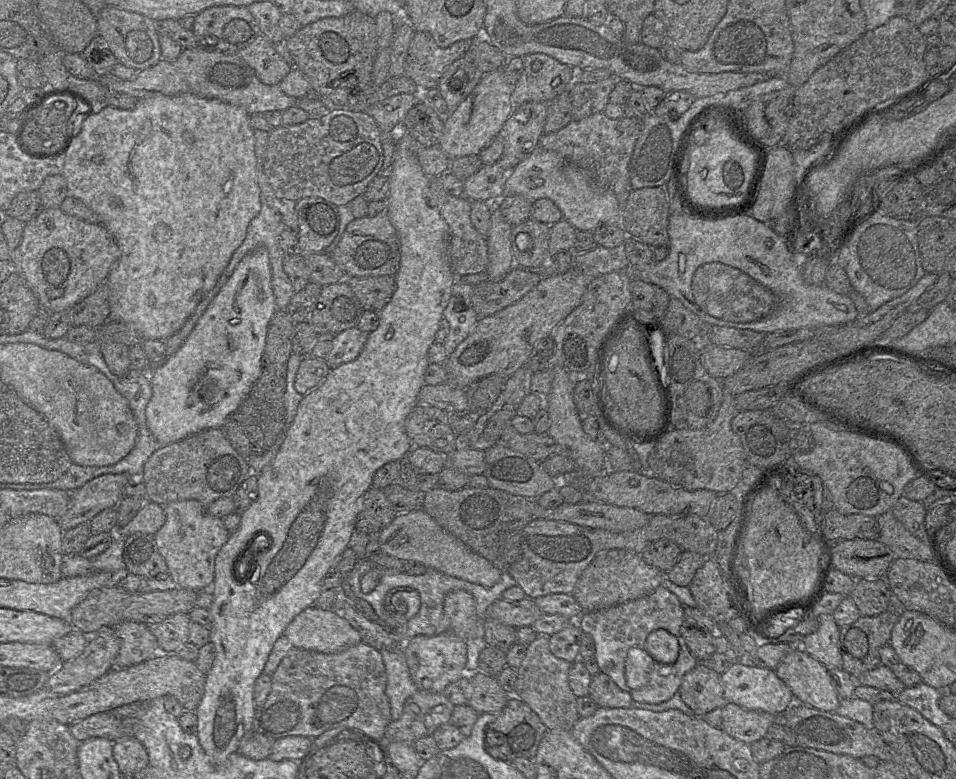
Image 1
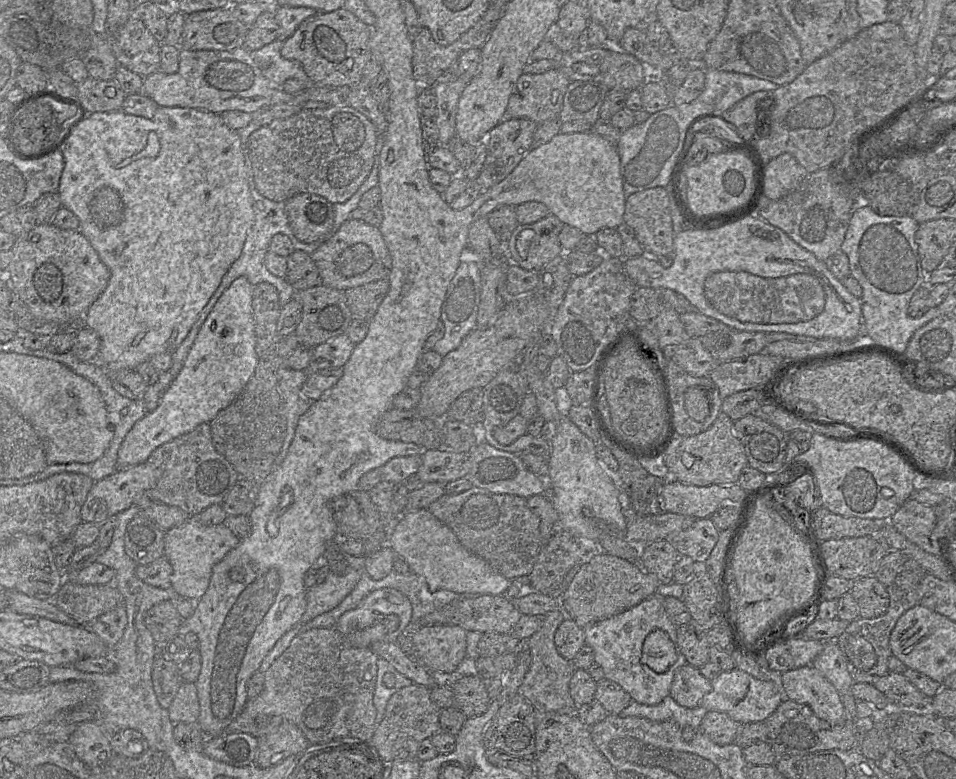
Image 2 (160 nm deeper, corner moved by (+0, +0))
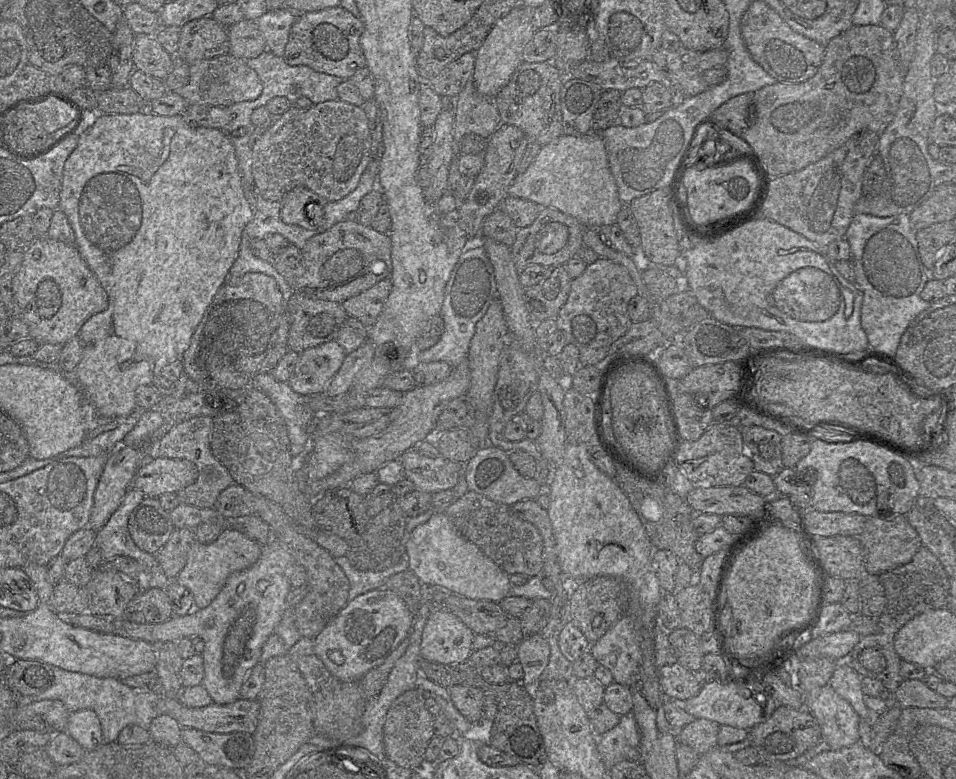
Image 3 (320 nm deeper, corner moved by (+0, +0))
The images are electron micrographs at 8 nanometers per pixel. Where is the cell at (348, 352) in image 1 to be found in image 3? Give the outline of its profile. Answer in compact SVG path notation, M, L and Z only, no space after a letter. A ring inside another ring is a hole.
M336 340L309 348L300 354L294 372L287 382L298 394L324 394L340 369L346 353Z

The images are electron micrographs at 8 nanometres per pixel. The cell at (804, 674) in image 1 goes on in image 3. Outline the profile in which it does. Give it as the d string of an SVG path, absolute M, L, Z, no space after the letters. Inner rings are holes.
M829 684L815 699L805 697L805 709L819 724L825 748L838 750L859 742L859 715Z

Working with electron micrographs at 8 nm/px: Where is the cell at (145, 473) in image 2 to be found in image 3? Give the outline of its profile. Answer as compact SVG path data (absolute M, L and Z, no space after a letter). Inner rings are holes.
M156 456L137 470L131 487L140 489L146 497L158 498L164 493L179 493L198 477L196 465L186 459Z

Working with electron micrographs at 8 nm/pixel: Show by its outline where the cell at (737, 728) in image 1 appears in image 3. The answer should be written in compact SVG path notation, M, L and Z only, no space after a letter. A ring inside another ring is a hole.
M698 718L677 732L677 742L690 746L701 756L717 746L718 732L721 725Z

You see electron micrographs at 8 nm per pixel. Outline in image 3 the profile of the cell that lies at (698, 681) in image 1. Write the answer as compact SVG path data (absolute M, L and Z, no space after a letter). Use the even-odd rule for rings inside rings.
M677 661L659 668L659 680L663 693L681 702L696 696L702 689L694 672Z

